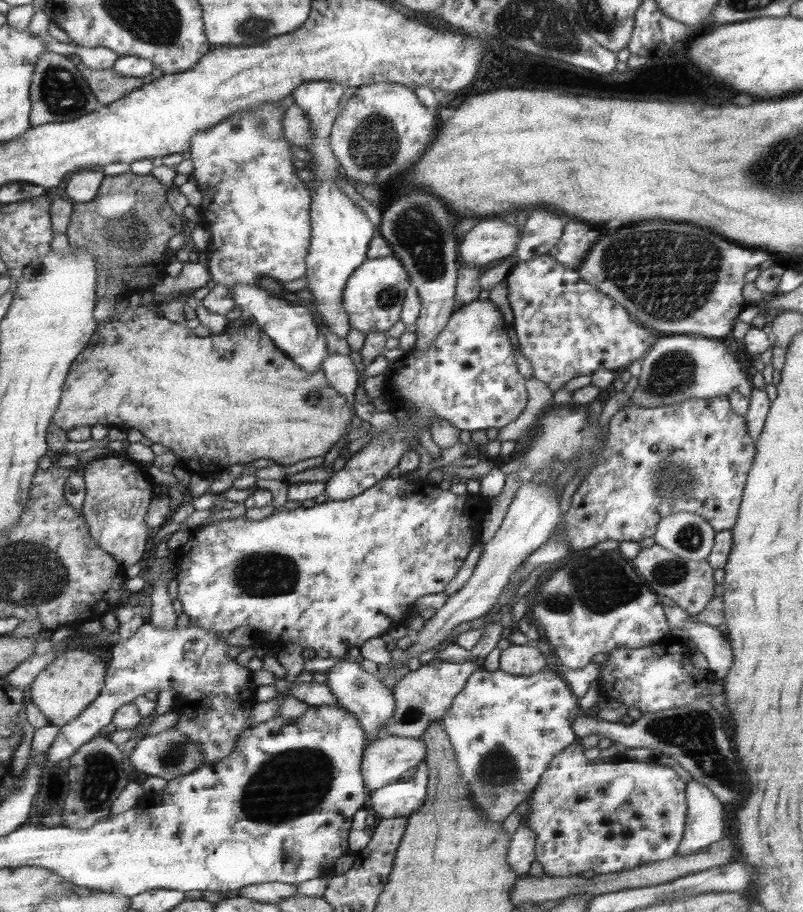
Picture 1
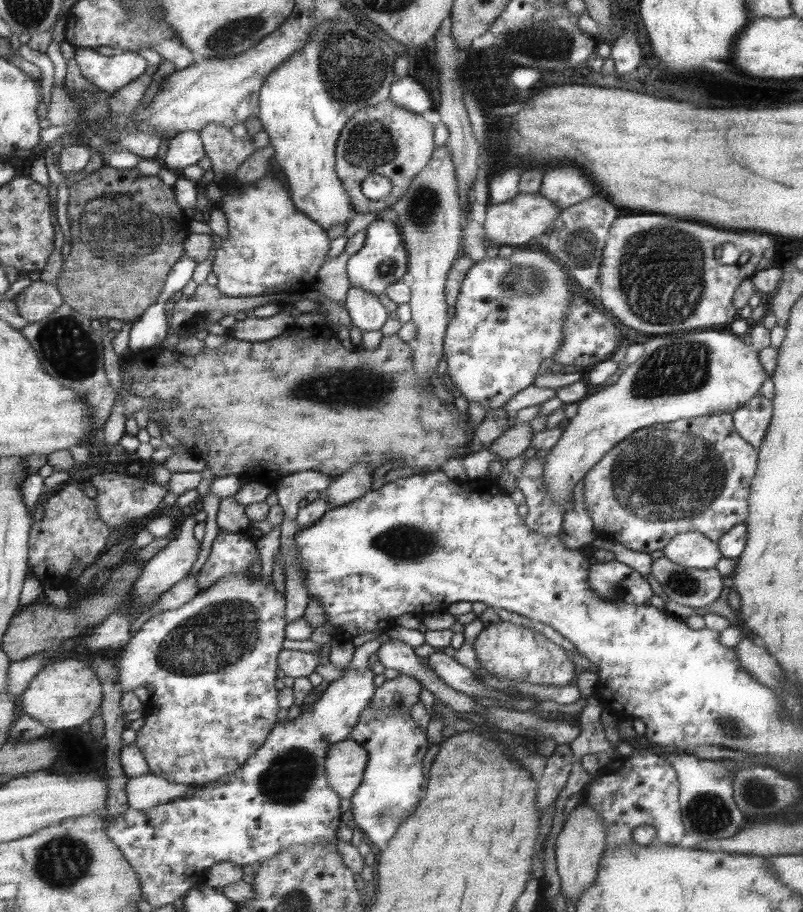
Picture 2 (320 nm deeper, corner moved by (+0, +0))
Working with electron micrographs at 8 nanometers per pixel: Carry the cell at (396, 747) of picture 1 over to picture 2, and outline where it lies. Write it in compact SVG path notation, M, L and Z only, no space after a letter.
M349 738L334 742L326 750L327 784L339 798L350 799L361 784L366 760L366 750Z

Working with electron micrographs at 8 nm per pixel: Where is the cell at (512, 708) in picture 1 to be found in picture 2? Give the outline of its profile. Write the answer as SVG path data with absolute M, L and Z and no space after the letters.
M369 702L359 712L348 738L359 743L367 753L367 766L361 784L351 795L349 812L365 838L382 851L390 842L401 820L405 820L413 812L419 800L425 780L421 760L429 746L425 729L420 727L409 713L393 710L375 712Z

